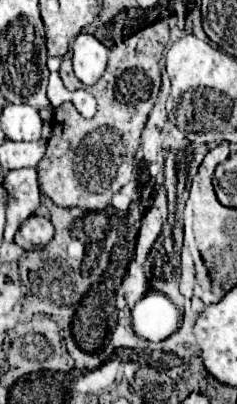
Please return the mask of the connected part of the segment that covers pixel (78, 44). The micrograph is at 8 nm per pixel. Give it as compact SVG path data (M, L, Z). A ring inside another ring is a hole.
M79 34L73 42L73 70L75 76L93 86L103 76L108 63L108 48L105 48L95 36Z

